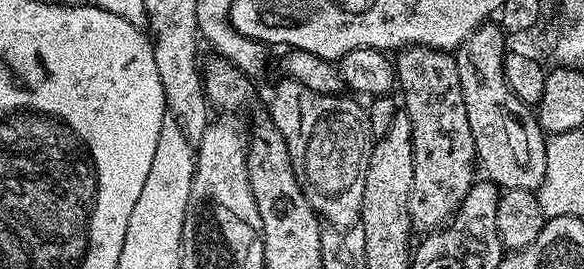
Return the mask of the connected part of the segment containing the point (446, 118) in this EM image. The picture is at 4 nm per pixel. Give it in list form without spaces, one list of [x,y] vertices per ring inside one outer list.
[[[407,46],[404,47],[396,55],[395,58],[395,82],[396,85],[399,87],[401,86],[401,94],[405,97],[405,106],[403,106],[404,113],[408,114],[409,119],[411,120],[411,128],[413,129],[413,187],[411,188],[411,196],[409,197],[409,215],[411,216],[411,220],[413,221],[413,230],[419,232],[432,232],[448,223],[449,219],[452,218],[453,213],[457,211],[459,208],[459,204],[463,204],[463,196],[467,196],[467,192],[471,187],[473,187],[475,181],[475,175],[473,175],[473,166],[475,170],[475,163],[477,162],[477,149],[475,148],[475,144],[473,143],[473,137],[471,136],[471,124],[467,124],[467,108],[463,104],[463,88],[459,84],[459,68],[457,67],[457,59],[454,57],[452,53],[446,52],[444,50],[433,50],[429,46]]]

